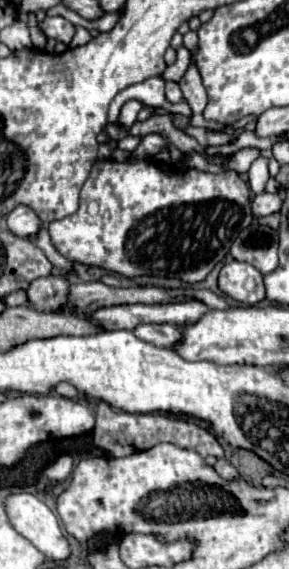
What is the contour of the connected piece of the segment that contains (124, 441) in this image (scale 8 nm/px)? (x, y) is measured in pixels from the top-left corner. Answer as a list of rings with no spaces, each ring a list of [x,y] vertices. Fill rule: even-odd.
[[[106,402],[98,404],[94,444],[104,448],[112,458],[130,456],[134,452],[142,452],[146,448],[152,448],[154,444],[160,444],[160,442],[170,442],[178,448],[194,450],[202,456],[218,456],[220,460],[216,462],[214,468],[224,480],[236,480],[240,476],[238,470],[234,466],[230,466],[230,462],[224,460],[224,450],[222,450],[220,442],[216,440],[216,436],[212,432],[208,432],[206,428],[200,428],[192,420],[180,420],[180,418],[172,418],[172,416],[164,416],[164,414],[128,414],[128,412],[122,412],[122,410],[114,410]],[[130,444],[132,444],[132,450],[130,450]]]

